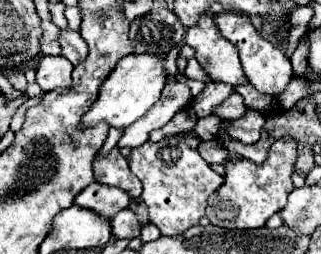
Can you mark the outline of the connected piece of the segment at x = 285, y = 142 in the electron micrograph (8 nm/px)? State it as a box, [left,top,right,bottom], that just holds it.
[207,138,297,228]

